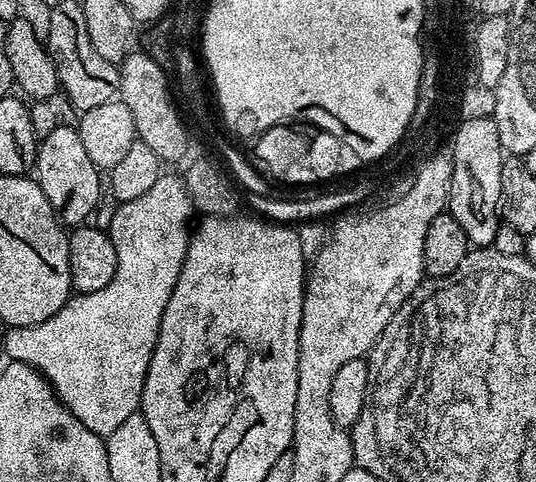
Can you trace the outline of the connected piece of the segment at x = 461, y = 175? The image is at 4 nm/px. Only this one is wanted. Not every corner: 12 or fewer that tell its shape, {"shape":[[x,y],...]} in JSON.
{"shape":[[495,122],[458,126],[447,211],[490,247],[505,157]]}

